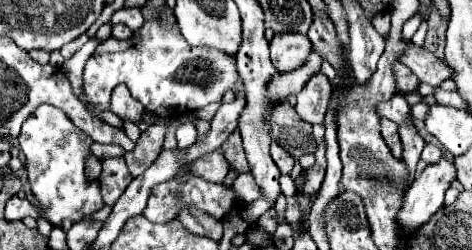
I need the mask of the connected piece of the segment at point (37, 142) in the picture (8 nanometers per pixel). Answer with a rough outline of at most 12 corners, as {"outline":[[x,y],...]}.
{"outline":[[41,104],[23,123],[31,190],[53,226],[105,206],[93,140]]}

